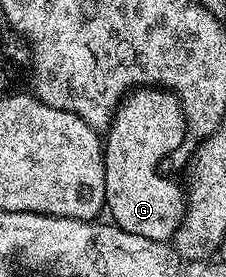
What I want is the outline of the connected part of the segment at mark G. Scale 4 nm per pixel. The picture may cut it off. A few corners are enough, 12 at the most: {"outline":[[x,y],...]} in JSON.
{"outline":[[171,90],[125,94],[104,137],[105,208],[171,240],[186,195],[160,161],[188,135]]}

